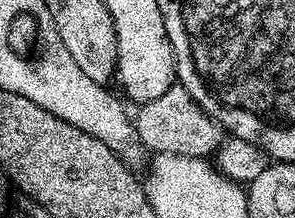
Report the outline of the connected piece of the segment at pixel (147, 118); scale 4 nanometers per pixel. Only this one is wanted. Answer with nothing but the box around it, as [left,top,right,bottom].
[133,86,225,157]

